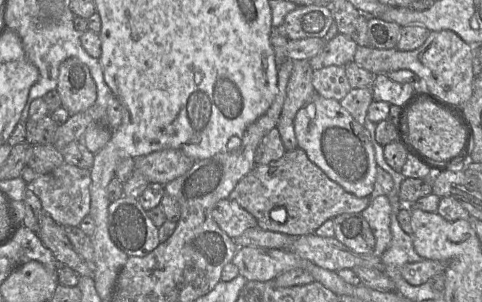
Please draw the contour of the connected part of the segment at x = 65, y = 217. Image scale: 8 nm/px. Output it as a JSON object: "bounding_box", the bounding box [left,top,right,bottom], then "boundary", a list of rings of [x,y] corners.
{"bounding_box":[27,162,90,227],"boundary":[[[64,162],[53,171],[38,175],[33,182],[28,183],[27,188],[30,188],[38,197],[43,212],[47,213],[55,222],[61,226],[78,227],[82,219],[87,216],[90,211],[90,186],[90,169],[82,169]]]}

